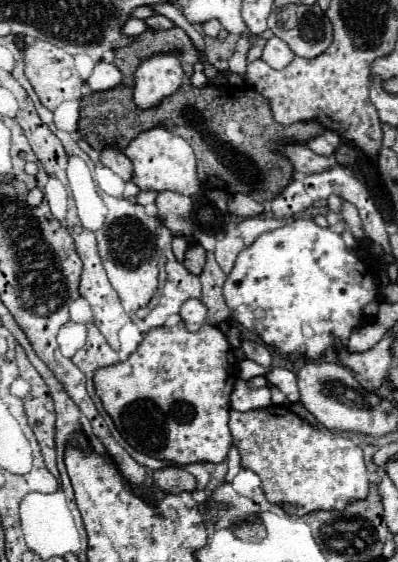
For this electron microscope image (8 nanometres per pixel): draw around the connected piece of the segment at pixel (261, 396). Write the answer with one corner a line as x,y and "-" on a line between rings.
238,380
234,386
234,392
230,396
230,406
234,410
256,410
256,408
268,408
272,404
270,400
270,388
250,388
244,380

